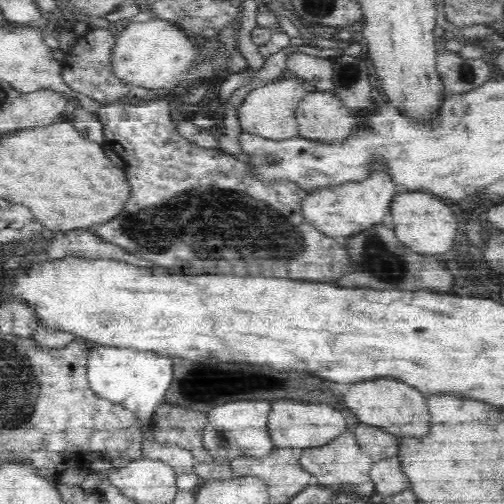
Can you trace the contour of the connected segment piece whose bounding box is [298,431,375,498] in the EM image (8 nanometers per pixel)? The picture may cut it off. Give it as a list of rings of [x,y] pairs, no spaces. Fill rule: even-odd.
[[[353,432],[339,434],[336,438],[322,444],[322,446],[308,446],[298,451],[300,463],[304,469],[311,472],[315,482],[336,486],[348,487],[356,491],[358,496],[370,497],[375,490],[371,479],[371,469],[374,464],[371,456],[356,443]]]

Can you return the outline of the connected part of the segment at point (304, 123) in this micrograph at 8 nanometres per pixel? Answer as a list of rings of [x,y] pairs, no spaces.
[[[311,89],[296,107],[298,137],[328,146],[343,145],[354,134],[357,121],[358,118],[348,113],[332,91]]]

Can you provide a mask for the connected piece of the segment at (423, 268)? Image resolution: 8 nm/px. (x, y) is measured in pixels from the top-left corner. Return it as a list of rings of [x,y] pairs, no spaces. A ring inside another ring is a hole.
[[[383,222],[364,226],[364,230],[341,236],[344,249],[345,272],[334,283],[338,286],[364,287],[376,290],[400,289],[409,291],[435,288],[435,291],[450,292],[453,276],[445,261],[438,262],[432,254],[422,254],[406,246],[396,236],[395,230]]]

